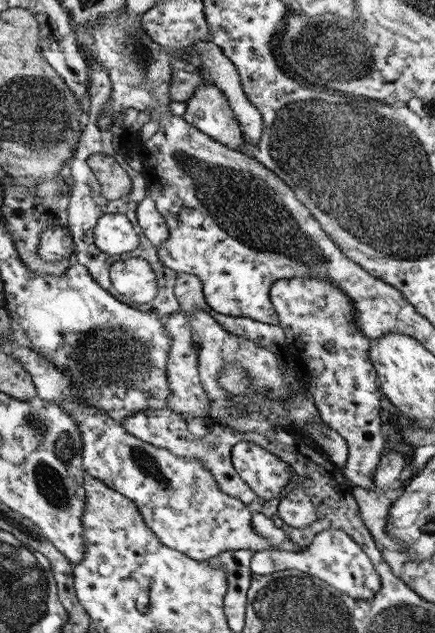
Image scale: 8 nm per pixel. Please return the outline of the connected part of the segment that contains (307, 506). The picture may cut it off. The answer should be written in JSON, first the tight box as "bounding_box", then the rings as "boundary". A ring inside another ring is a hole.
{"bounding_box":[278,481,317,528],"boundary":[[[297,481],[290,484],[289,489],[281,496],[278,513],[288,526],[294,528],[306,528],[317,520],[316,509],[311,504],[305,488]]]}

